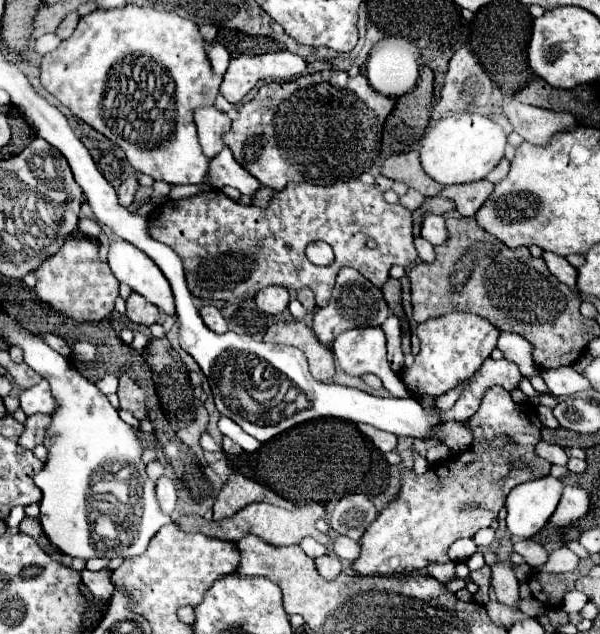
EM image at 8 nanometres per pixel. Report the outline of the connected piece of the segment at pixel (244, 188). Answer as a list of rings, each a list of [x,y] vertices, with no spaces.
[[[225,146],[215,158],[211,158],[209,166],[209,180],[213,188],[223,188],[223,186],[233,186],[241,194],[255,194],[261,184],[257,178],[253,178],[247,170],[237,164],[233,158],[233,152]]]

